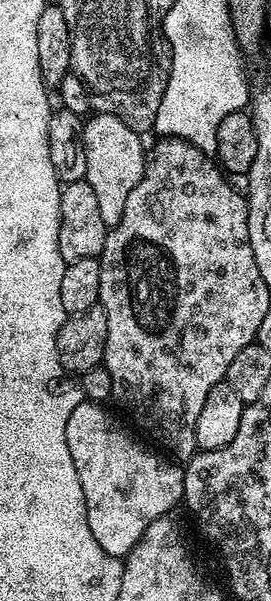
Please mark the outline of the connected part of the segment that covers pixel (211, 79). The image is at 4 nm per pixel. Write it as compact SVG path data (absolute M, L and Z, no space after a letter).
M217 16L217 20L221 20L221 40L213 40L209 48L197 40L197 28L189 28L189 24L181 24L181 32L173 36L173 40L177 40L177 54L174 56L177 59L177 76L169 76L169 85L153 123L153 128L161 131L162 137L188 140L190 144L198 146L216 145L219 122L223 122L227 114L242 111L250 103L251 88L245 85L245 76L241 73L241 56L237 53L239 41L233 35L233 28L225 28L225 16Z

